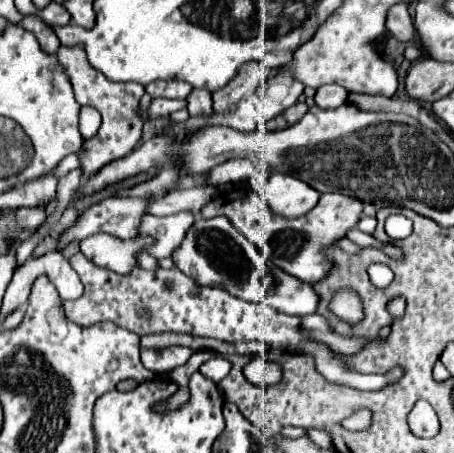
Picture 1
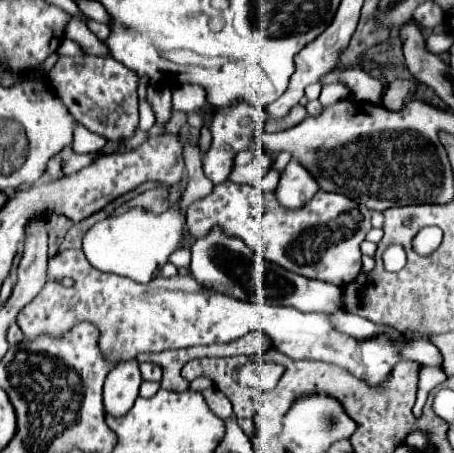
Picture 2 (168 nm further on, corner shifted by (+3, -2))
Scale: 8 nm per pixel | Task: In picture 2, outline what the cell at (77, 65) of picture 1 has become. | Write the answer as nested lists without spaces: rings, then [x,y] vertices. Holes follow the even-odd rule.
[[[95,55],[59,57],[49,71],[49,79],[59,99],[69,107],[71,115],[91,133],[103,135],[111,143],[123,143],[135,135],[139,125],[139,79],[137,75],[133,75],[133,71],[125,71],[125,67],[121,67],[121,63],[117,63],[115,59]]]

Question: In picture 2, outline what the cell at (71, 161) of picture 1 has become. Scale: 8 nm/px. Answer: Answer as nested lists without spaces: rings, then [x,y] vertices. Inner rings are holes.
[[[77,125],[75,127],[75,141],[73,141],[73,153],[77,155],[85,155],[85,153],[97,153],[105,147],[105,137],[93,135],[91,131],[87,131],[85,127]]]

